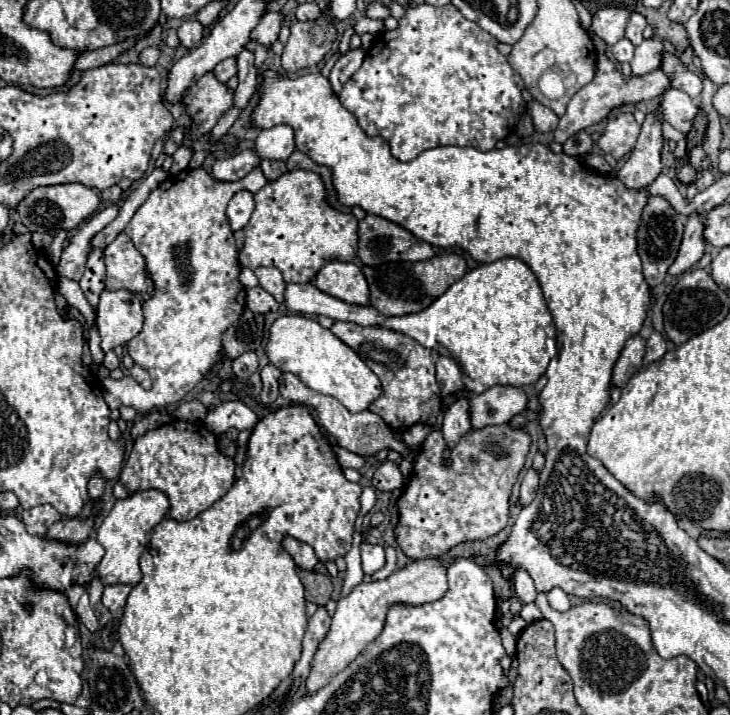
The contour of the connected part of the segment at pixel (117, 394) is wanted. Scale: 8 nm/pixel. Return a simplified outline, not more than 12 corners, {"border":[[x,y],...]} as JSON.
{"border":[[169,175],[125,233],[155,293],[127,343],[153,389],[103,379],[109,409],[179,403],[245,311],[225,209],[257,193]]}

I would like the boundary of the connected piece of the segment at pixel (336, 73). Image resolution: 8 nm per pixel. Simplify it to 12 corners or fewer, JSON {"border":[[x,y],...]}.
{"border":[[353,49],[343,55],[329,81],[339,89],[363,63],[363,49]]}

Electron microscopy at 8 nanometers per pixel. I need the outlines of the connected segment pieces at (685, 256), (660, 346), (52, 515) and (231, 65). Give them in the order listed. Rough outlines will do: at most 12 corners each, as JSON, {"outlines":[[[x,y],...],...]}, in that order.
{"outlines":[[[691,213],[671,275],[689,271],[705,253],[705,213]],[[659,333],[647,339],[643,365],[651,365],[665,355],[665,339]],[[51,505],[23,511],[31,535],[45,535],[61,515]],[[235,59],[221,61],[213,69],[219,83],[237,73]]]}

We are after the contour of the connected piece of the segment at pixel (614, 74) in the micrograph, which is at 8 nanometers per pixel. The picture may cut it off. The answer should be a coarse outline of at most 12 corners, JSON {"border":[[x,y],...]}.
{"border":[[599,55],[593,81],[571,97],[555,133],[565,143],[613,109],[659,97],[661,69],[625,83]]}

